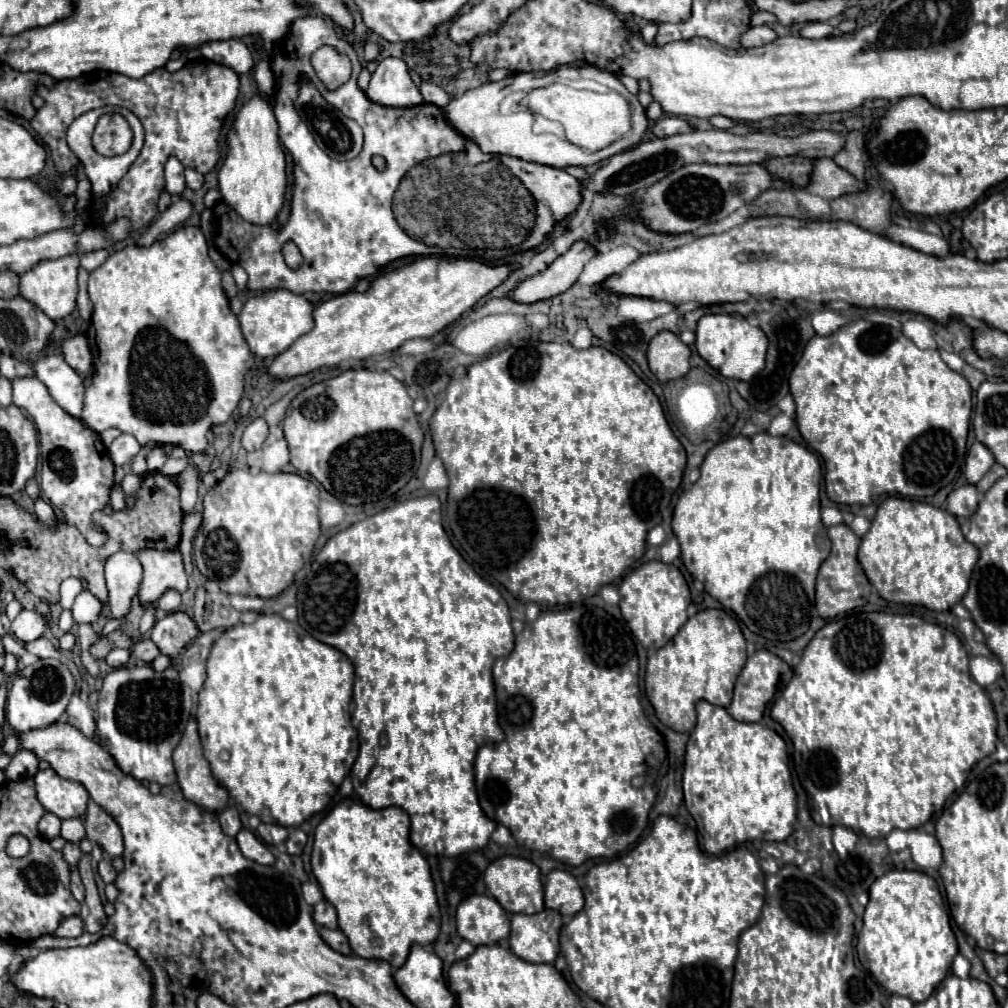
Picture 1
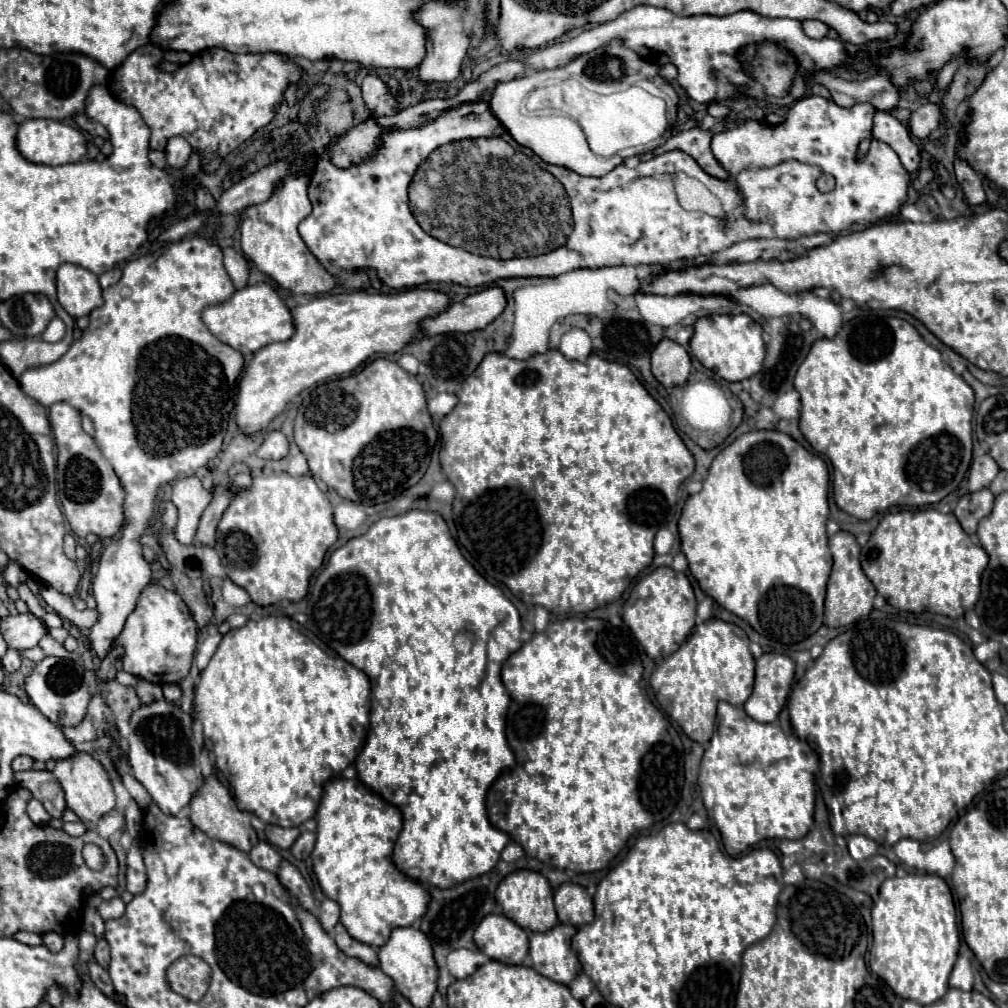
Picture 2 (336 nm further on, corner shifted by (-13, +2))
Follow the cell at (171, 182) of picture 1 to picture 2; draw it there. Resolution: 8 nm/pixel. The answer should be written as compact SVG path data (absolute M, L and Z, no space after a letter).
M171 137L165 147L167 165L173 171L181 171L187 165L187 161L191 159L191 153L193 153L193 147L183 137Z

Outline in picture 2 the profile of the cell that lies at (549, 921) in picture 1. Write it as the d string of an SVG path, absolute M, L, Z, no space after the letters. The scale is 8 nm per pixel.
M559 923L545 933L533 933L529 937L529 957L533 969L557 983L569 985L569 981L581 973L579 959L571 949L571 937L577 927Z

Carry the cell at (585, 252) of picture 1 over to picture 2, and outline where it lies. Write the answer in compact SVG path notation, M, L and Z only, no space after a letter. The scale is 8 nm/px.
M489 287L475 295L465 297L459 303L451 303L447 311L433 319L423 321L423 331L429 335L437 333L469 333L487 327L507 307L505 291L501 287Z

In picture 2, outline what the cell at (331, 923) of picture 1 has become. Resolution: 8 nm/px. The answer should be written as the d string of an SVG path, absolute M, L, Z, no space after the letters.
M325 899L321 903L321 911L319 911L319 923L321 927L329 933L337 923L339 923L339 905L337 901L331 901L331 899Z

